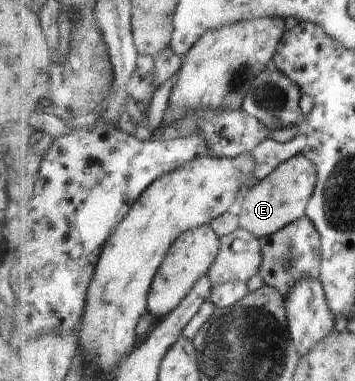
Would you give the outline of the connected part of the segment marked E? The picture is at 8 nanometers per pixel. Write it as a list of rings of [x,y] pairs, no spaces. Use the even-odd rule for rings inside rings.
[[[301,154],[285,162],[275,173],[265,178],[243,197],[242,210],[238,214],[241,220],[240,228],[253,232],[260,240],[278,234],[307,215],[307,208],[317,190],[317,182],[319,182],[317,164],[309,156]]]

